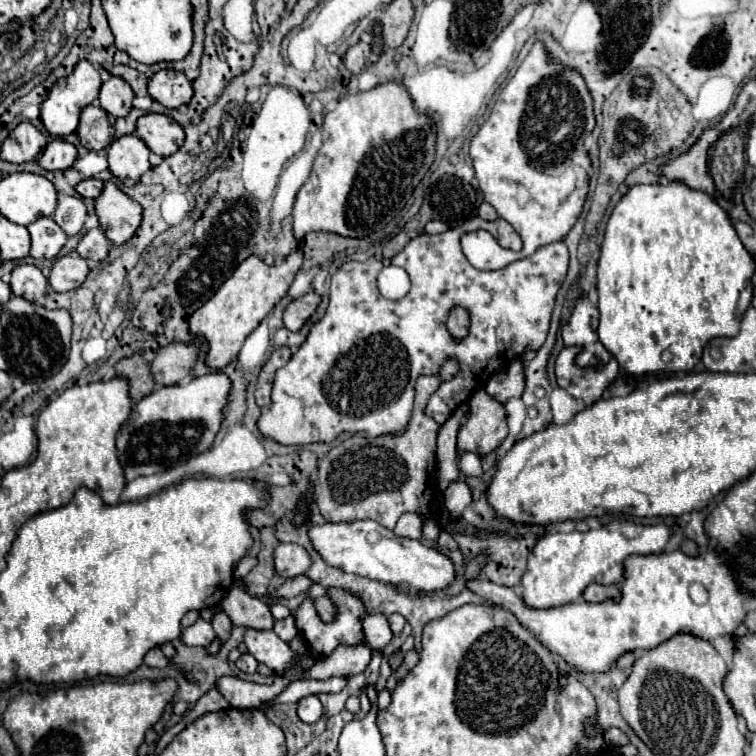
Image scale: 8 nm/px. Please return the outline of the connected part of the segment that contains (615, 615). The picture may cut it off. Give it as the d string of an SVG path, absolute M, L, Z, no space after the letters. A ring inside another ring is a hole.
M712 548L696 556L688 556L682 550L628 556L624 560L624 578L620 582L618 600L608 598L604 602L570 602L536 610L524 606L522 598L514 594L514 588L500 586L480 576L466 580L466 588L484 600L510 610L526 630L530 630L552 654L560 658L560 662L584 674L608 672L622 654L656 648L678 632L690 632L704 640L734 634L734 630L746 618L744 602L752 598L752 594L744 594L744 590L736 586L732 570L724 566L724 554L716 554ZM692 582L706 586L706 604L698 606L692 602L688 594Z

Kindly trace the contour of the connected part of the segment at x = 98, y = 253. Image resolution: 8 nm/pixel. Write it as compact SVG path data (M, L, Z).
M100 228L88 230L76 246L76 252L86 260L104 260L108 256L108 238Z

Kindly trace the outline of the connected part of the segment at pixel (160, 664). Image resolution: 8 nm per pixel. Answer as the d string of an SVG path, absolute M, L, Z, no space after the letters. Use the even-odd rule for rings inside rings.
M152 648L146 656L144 656L144 664L146 666L150 666L150 668L164 668L164 666L168 666L168 658L160 652L160 648Z

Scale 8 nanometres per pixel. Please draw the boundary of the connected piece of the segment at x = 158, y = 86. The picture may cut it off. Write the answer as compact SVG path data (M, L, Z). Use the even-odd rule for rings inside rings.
M160 70L148 80L148 94L166 108L178 108L192 98L192 84L178 70Z

